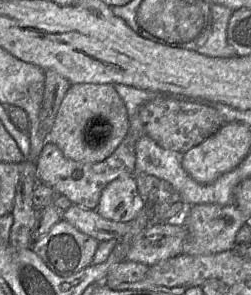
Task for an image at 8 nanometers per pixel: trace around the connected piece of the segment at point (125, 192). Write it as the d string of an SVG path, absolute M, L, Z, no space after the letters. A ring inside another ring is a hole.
M130 175L119 177L103 189L96 211L108 220L130 222L144 207L135 175Z

